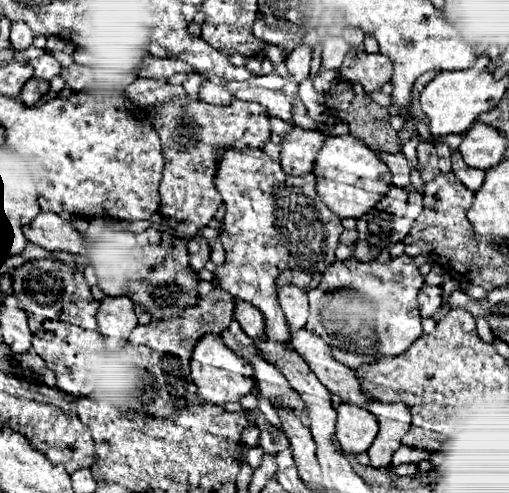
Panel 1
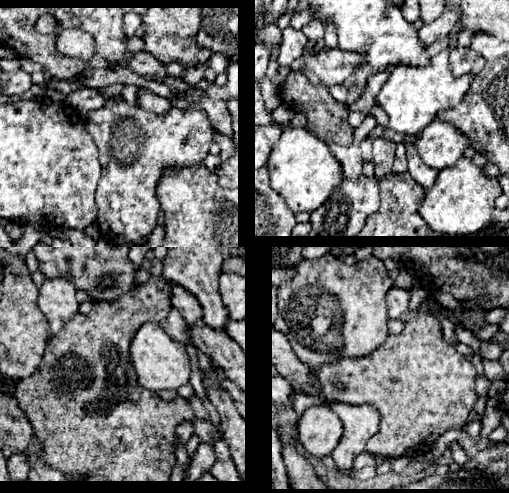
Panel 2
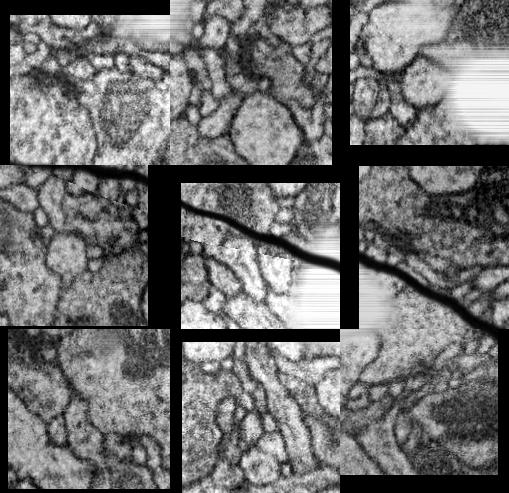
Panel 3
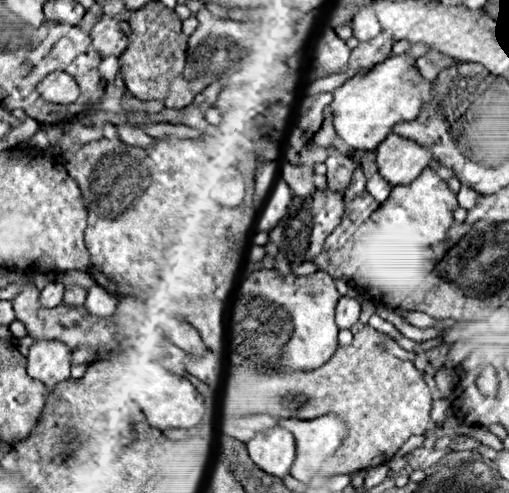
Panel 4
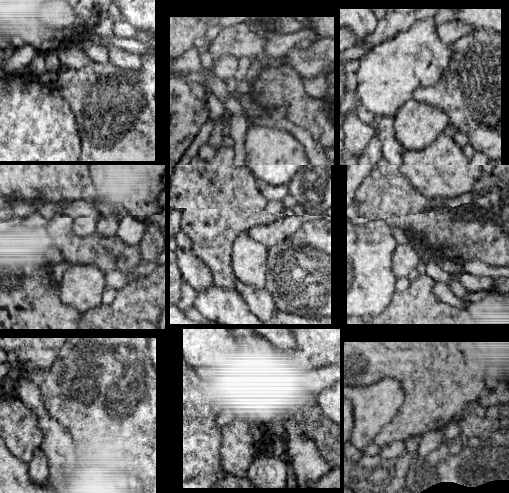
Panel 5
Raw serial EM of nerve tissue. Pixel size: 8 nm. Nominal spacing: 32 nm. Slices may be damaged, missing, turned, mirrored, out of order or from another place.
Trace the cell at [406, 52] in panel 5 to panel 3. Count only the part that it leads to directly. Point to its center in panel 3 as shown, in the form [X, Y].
[396, 32]

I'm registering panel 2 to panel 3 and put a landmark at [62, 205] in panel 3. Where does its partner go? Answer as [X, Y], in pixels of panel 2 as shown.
[54, 251]

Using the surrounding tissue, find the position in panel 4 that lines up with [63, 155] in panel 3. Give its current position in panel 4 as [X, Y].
[55, 222]

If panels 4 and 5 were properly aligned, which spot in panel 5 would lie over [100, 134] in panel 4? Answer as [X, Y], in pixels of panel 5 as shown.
[95, 60]

